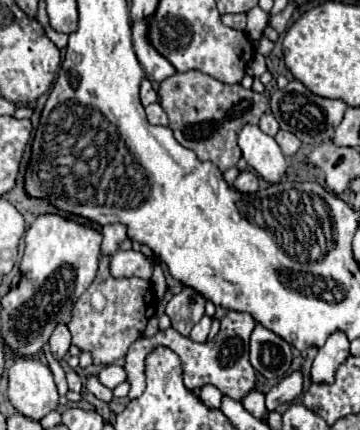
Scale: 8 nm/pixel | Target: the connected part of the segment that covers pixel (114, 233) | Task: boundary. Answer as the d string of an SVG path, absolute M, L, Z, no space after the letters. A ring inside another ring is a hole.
M111 224L111 226L103 226L101 230L103 236L103 244L101 244L101 254L115 254L119 250L119 244L127 238L127 228L123 224Z

